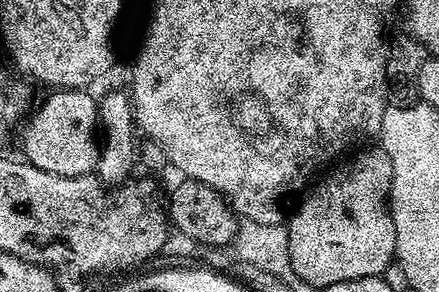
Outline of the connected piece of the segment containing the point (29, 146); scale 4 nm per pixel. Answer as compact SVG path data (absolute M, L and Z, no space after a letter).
M65 88L53 91L51 94L48 94L52 96L46 97L40 105L38 105L39 103L35 105L34 111L27 117L26 123L28 122L28 125L25 126L24 137L20 140L21 146L24 147L24 154L22 156L25 161L37 167L38 170L46 170L50 174L58 174L59 176L86 176L95 173L96 163L100 157L100 144L98 143L98 100L95 95L92 97L90 93L91 91L79 88Z

